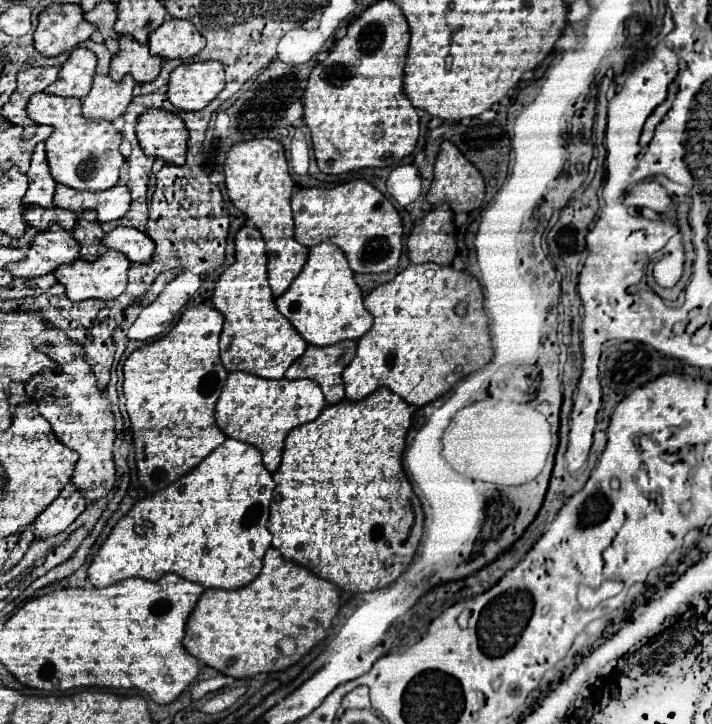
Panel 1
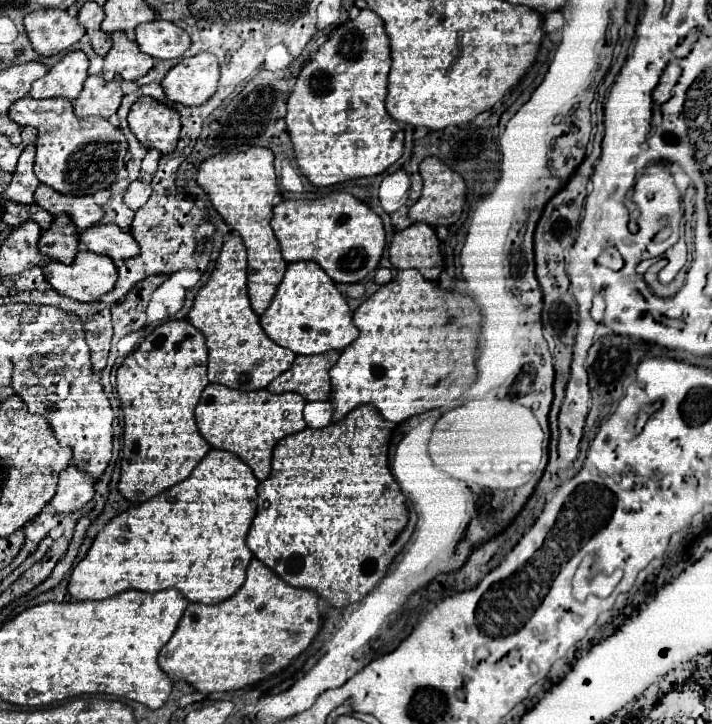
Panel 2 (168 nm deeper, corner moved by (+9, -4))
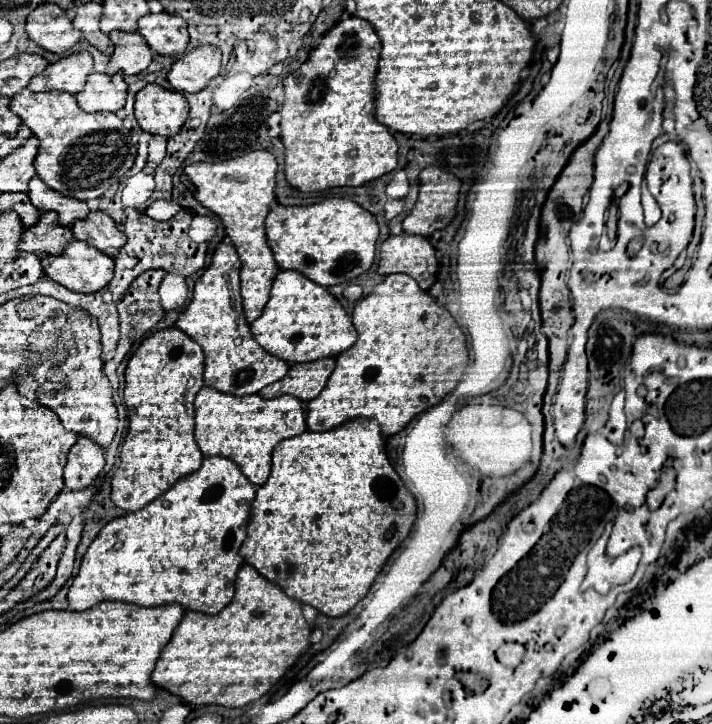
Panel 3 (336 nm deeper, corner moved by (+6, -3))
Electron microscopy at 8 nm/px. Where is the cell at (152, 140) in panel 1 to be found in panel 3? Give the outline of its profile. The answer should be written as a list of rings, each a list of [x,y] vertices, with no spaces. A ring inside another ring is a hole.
[[[148,84],[136,94],[134,116],[144,132],[172,138],[188,118],[188,102],[180,92]]]

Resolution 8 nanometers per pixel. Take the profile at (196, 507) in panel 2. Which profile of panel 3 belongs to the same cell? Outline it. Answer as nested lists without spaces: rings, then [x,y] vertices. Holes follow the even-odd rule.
[[[224,456],[204,458],[200,470],[180,478],[168,492],[150,502],[146,508],[114,518],[100,530],[82,558],[78,576],[68,588],[70,610],[82,612],[102,600],[120,600],[140,606],[178,602],[186,610],[218,614],[234,598],[236,572],[244,564],[240,546],[246,538],[246,526],[254,498],[254,484],[240,472],[240,466],[234,460]]]

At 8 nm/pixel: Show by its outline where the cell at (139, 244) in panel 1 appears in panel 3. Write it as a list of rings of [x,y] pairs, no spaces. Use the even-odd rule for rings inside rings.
[[[90,212],[88,218],[78,220],[72,226],[72,232],[78,240],[88,242],[90,246],[98,248],[106,254],[116,254],[118,248],[124,246],[124,232],[118,228],[118,224],[104,212]]]

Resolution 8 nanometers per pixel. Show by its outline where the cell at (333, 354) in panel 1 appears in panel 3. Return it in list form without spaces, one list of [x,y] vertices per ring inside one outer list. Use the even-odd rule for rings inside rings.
[[[332,356],[314,360],[314,362],[292,364],[288,374],[282,380],[266,386],[258,394],[262,398],[276,398],[280,394],[292,394],[302,402],[310,402],[324,390],[334,368],[336,368],[336,358]]]

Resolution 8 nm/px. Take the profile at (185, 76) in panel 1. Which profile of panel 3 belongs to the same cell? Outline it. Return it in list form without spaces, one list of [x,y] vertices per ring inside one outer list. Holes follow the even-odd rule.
[[[202,46],[186,52],[172,64],[168,72],[170,86],[184,94],[204,90],[208,82],[220,74],[220,56],[222,54],[216,46]]]

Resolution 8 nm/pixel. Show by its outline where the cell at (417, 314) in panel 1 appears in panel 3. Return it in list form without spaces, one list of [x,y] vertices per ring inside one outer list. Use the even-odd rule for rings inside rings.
[[[390,274],[378,284],[372,294],[360,300],[352,314],[352,324],[358,332],[358,340],[352,348],[336,358],[336,368],[320,392],[318,398],[310,400],[306,424],[308,430],[324,432],[340,426],[346,420],[364,416],[376,418],[386,436],[400,432],[414,416],[436,406],[452,392],[462,380],[468,366],[468,348],[462,328],[456,324],[446,306],[438,304],[428,292],[420,290],[416,280],[408,274]]]

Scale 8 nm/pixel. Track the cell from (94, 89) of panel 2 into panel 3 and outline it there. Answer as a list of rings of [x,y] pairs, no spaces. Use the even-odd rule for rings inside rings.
[[[90,74],[76,100],[84,112],[118,112],[126,102],[126,82],[122,76]]]

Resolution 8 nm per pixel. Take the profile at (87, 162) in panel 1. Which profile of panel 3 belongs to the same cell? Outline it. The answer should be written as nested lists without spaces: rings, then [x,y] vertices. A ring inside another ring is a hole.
[[[26,88],[12,98],[10,110],[20,116],[40,140],[38,156],[34,160],[38,176],[64,196],[84,202],[100,198],[112,184],[120,182],[134,164],[136,146],[132,132],[124,128],[124,122],[112,112],[86,114],[72,94],[60,90],[34,94]]]

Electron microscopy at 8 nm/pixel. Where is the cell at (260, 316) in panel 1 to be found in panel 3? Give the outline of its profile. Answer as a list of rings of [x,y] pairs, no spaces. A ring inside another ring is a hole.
[[[224,240],[214,256],[212,264],[206,268],[206,272],[200,276],[194,288],[192,302],[186,306],[186,310],[180,314],[176,326],[184,330],[190,338],[194,338],[204,348],[204,382],[210,388],[216,388],[226,394],[234,396],[246,396],[256,394],[264,386],[282,380],[290,368],[286,360],[280,360],[278,356],[272,356],[264,352],[244,318],[242,310],[242,296],[240,296],[240,258],[236,248],[230,240]]]

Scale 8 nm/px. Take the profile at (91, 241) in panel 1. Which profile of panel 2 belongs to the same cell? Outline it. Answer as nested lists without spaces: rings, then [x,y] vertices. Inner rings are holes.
[[[59,215],[39,237],[39,253],[69,265],[79,251],[79,231],[69,217]]]

